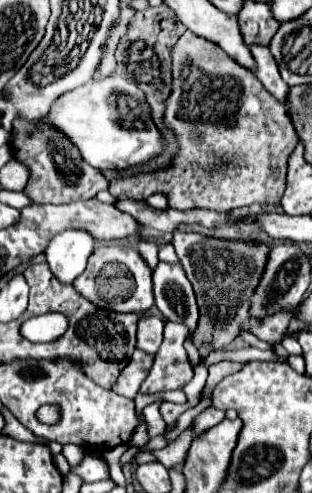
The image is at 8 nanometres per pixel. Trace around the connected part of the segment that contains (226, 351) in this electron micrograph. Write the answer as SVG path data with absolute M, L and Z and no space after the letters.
M237 337L228 346L209 353L209 357L205 359L205 365L209 367L209 365L213 365L213 363L219 363L224 360L234 362L260 360L287 363L287 358L279 357L273 351L254 348L241 337Z

